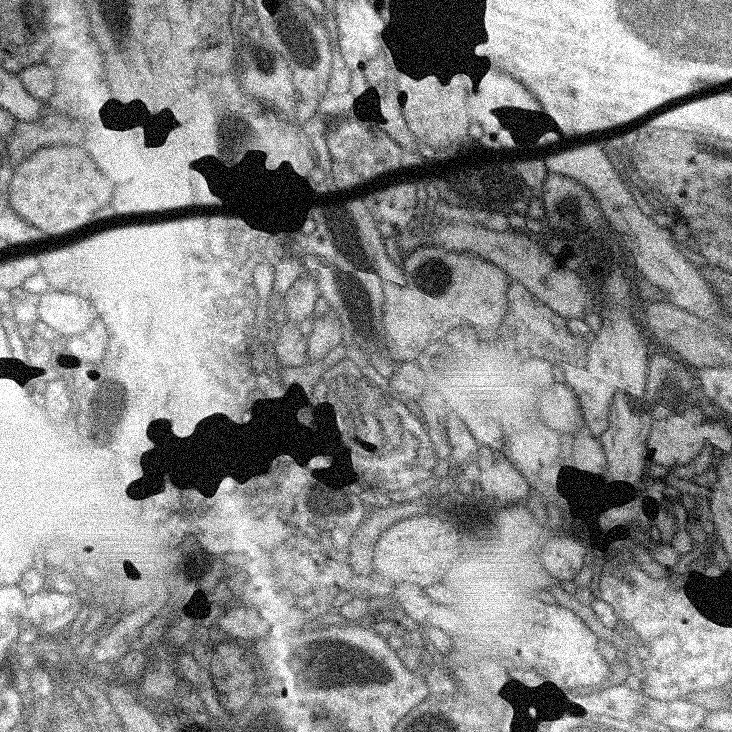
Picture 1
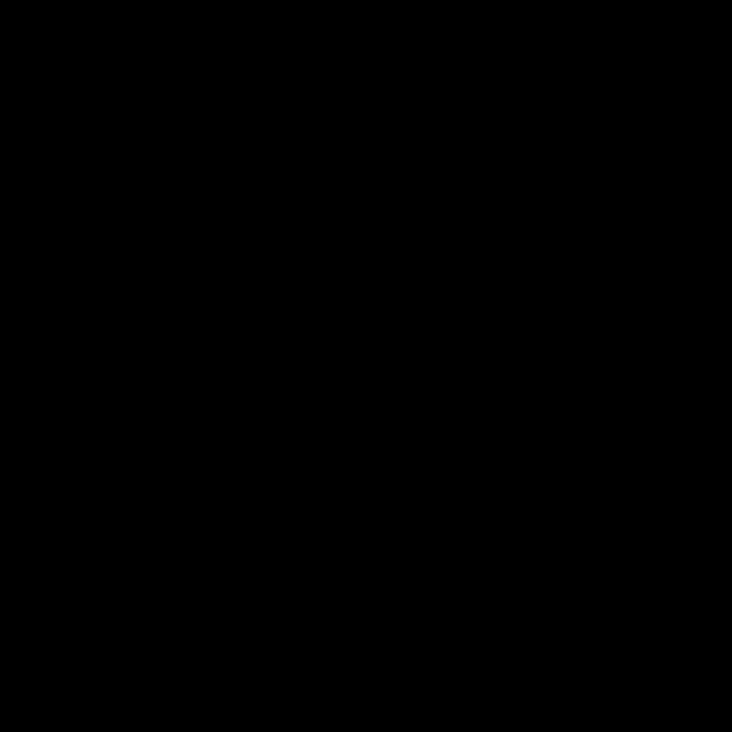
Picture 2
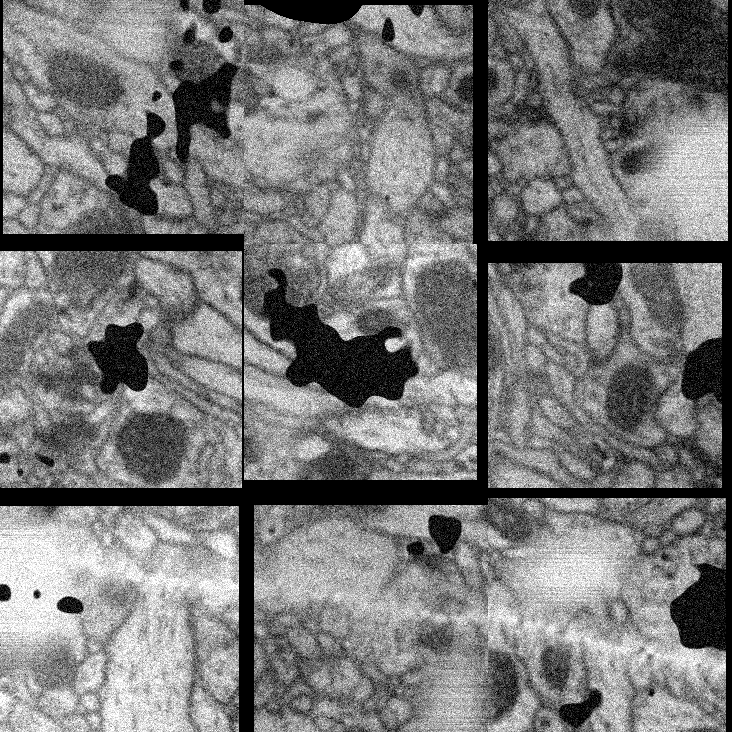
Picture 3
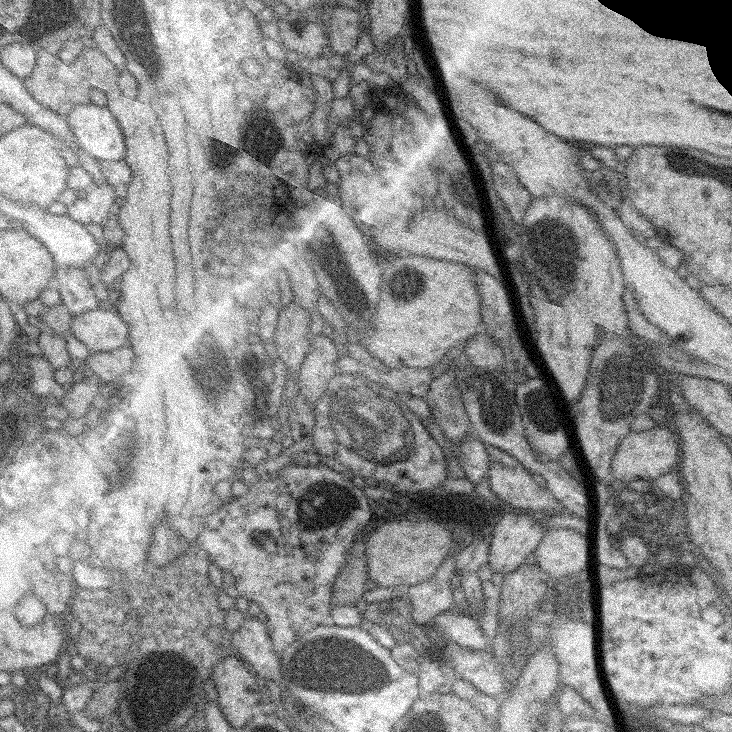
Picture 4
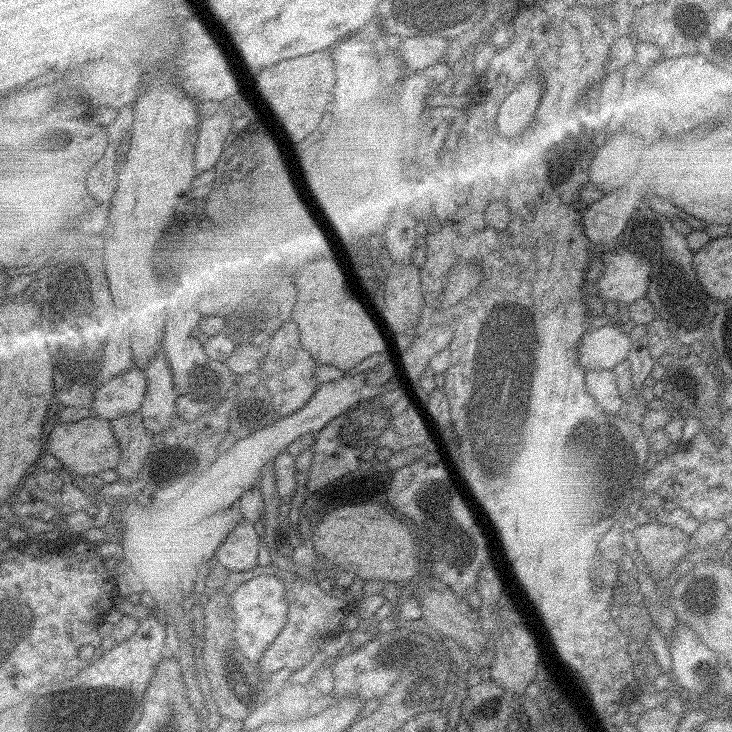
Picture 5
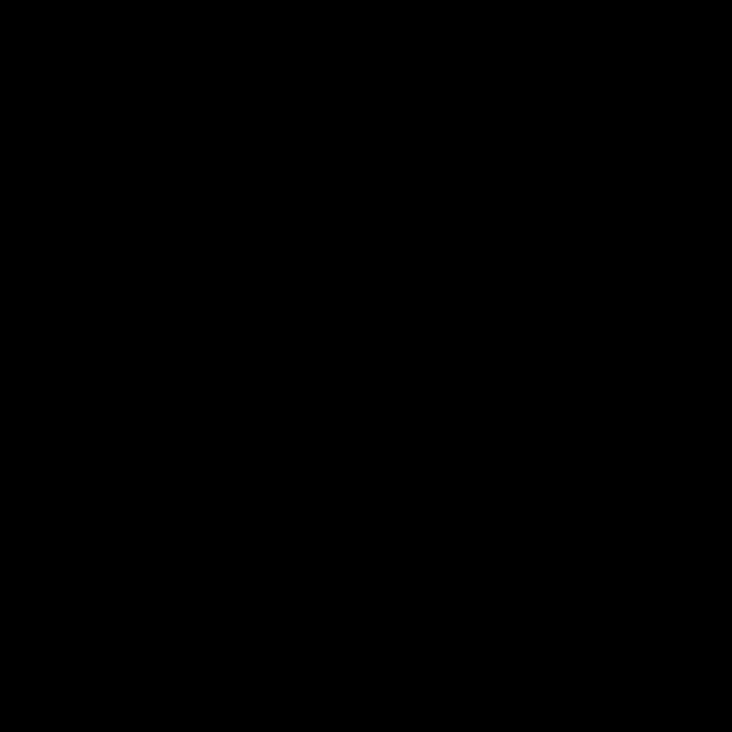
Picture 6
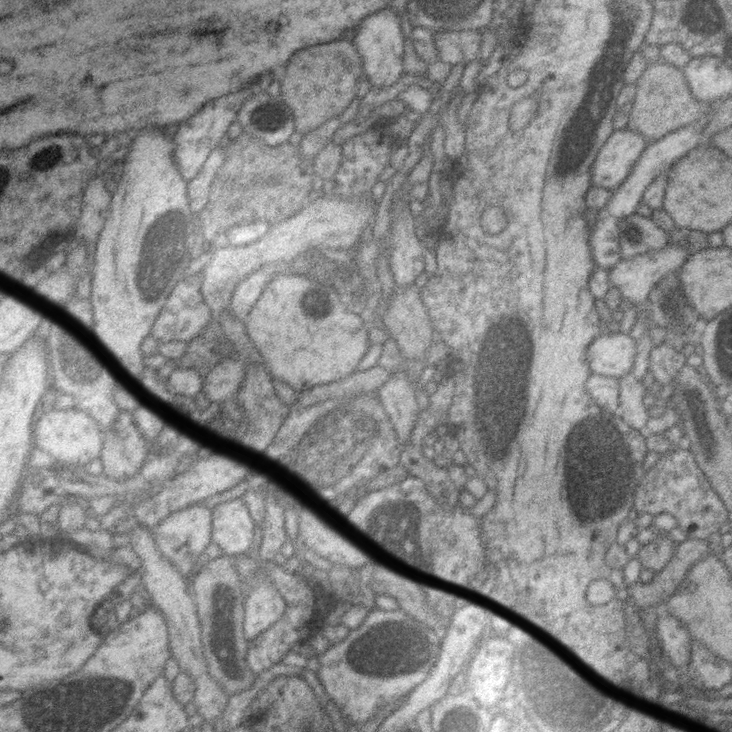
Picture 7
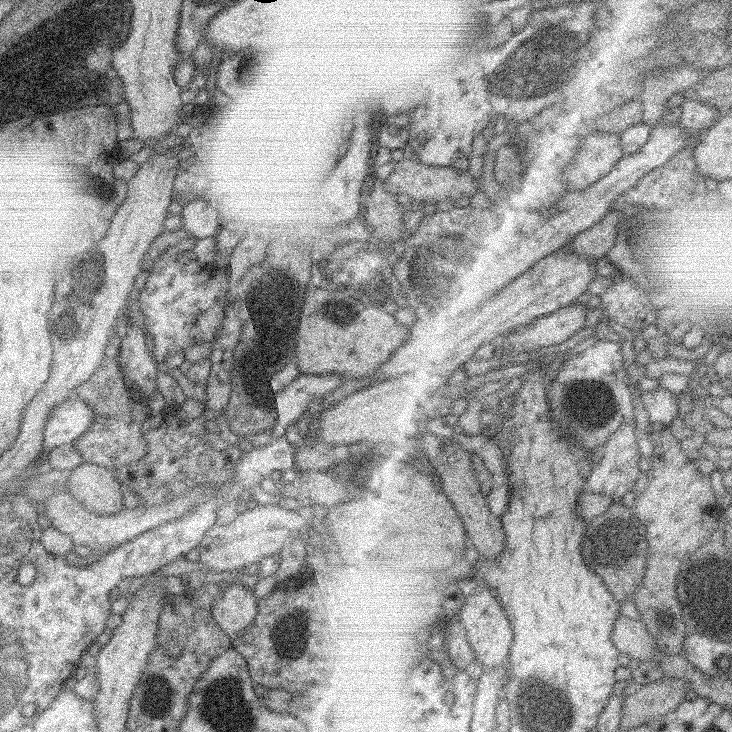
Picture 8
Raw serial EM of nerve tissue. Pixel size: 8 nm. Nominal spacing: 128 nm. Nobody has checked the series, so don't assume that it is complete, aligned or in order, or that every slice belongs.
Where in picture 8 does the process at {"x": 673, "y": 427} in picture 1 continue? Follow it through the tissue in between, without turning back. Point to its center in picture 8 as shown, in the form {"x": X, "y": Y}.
{"x": 97, "y": 488}

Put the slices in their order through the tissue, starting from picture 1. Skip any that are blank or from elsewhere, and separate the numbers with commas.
1, 4, 7, 5, 8, 3

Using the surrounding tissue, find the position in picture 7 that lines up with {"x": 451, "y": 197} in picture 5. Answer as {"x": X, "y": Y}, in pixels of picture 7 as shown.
{"x": 449, "y": 205}

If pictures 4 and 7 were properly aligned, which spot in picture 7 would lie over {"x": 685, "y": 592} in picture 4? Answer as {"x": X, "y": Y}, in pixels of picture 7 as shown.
{"x": 20, "y": 572}

